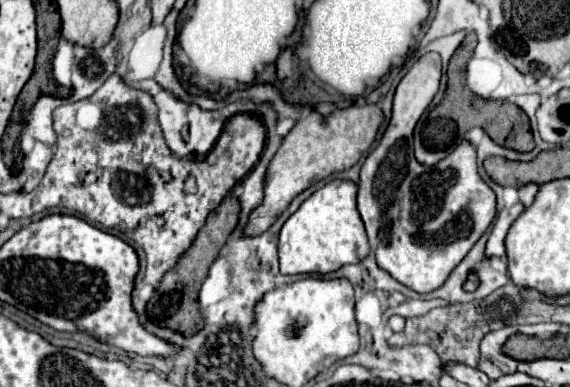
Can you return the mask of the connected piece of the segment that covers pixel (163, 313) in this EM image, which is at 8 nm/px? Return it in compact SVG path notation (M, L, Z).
M228 195L224 199L224 203L220 203L220 207L216 211L212 211L206 225L200 229L198 237L194 239L194 243L186 251L186 255L180 259L180 263L176 263L176 267L172 271L168 271L164 275L164 279L160 281L156 295L148 303L150 319L154 319L162 327L178 329L184 335L194 335L204 327L204 319L202 319L200 305L198 305L198 291L202 287L202 281L208 277L210 265L218 259L218 253L224 247L228 235L236 229L238 219L240 219L240 201L236 195Z

